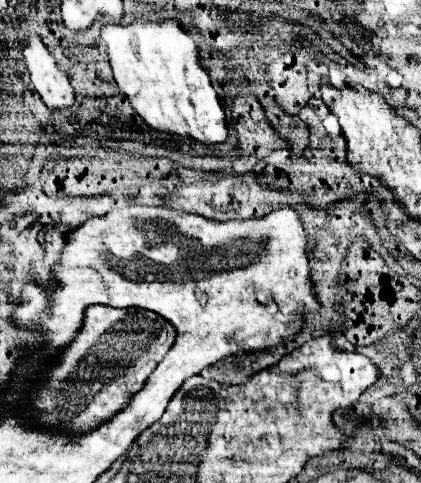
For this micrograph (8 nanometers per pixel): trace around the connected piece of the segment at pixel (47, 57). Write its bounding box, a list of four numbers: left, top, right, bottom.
[22,33,74,109]

